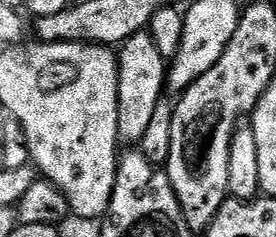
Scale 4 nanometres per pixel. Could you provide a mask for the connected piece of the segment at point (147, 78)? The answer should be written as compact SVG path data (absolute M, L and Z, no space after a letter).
M148 30L134 34L130 39L124 41L118 48L118 134L120 144L138 142L142 134L146 134L150 121L154 119L154 109L158 107L158 102L165 99L166 81L168 79L168 64L158 48L155 38Z

